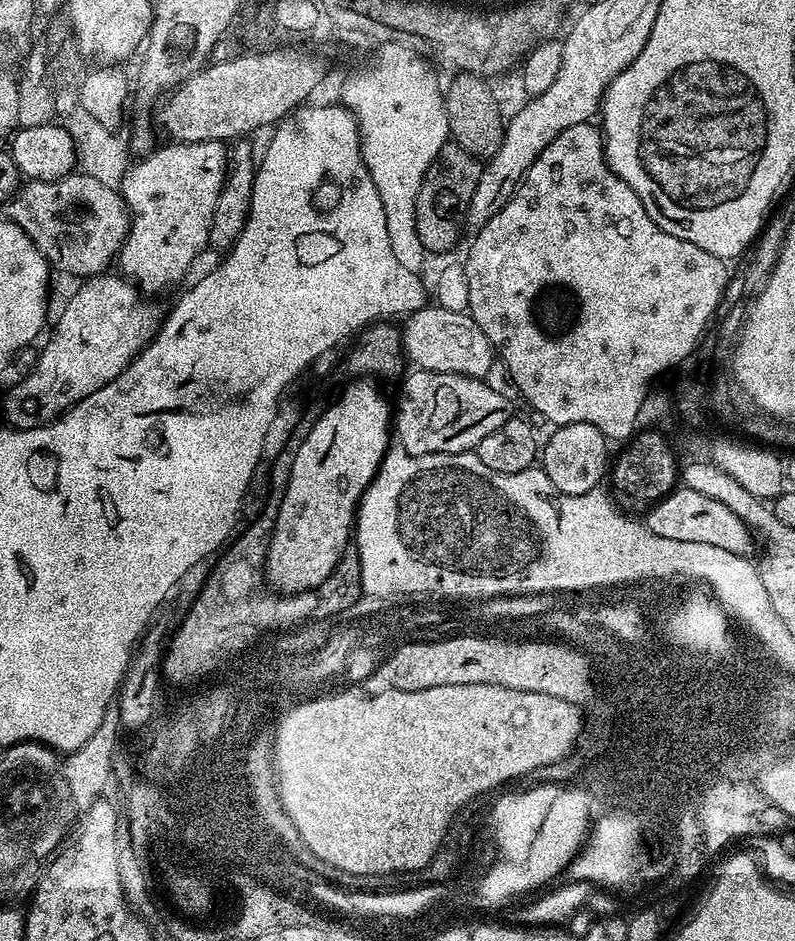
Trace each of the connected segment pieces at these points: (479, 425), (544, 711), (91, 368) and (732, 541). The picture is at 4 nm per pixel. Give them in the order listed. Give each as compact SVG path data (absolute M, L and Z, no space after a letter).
M412 370L402 383L400 401L394 404L394 436L400 439L399 447L411 456L471 452L486 434L494 434L498 426L514 416L511 402L498 389L474 376Z
M496 684L430 686L430 690L391 688L390 691L380 693L370 700L363 700L358 695L349 695L344 690L336 690L331 694L320 694L315 698L305 699L289 707L287 711L289 712L281 718L280 725L276 728L276 741L273 739L270 744L281 804L310 851L322 861L336 866L338 870L346 870L351 874L388 875L395 872L416 872L426 867L435 858L435 852L443 845L447 828L460 808L467 806L479 796L503 789L508 786L503 784L508 784L511 780L534 771L535 768L543 769L545 765L557 764L572 755L577 747L576 739L580 736L580 720L582 722L581 710L562 698Z
M101 274L89 276L84 284L68 300L68 305L60 312L56 320L56 329L48 340L48 345L40 352L40 361L36 364L36 372L24 376L4 396L4 420L9 428L37 428L43 424L51 424L64 412L72 408L82 398L94 394L94 390L102 390L122 370L128 367L145 348L158 331L158 320L152 317L152 308L135 284L123 275Z
M677 487L657 500L647 512L648 517L643 517L642 523L649 532L658 534L658 538L674 538L674 542L710 542L710 546L722 546L722 550L730 550L730 554L745 557L754 548L753 533L744 525L742 518L738 518L734 510L722 506L722 502L706 498L706 494L698 494L698 490Z

